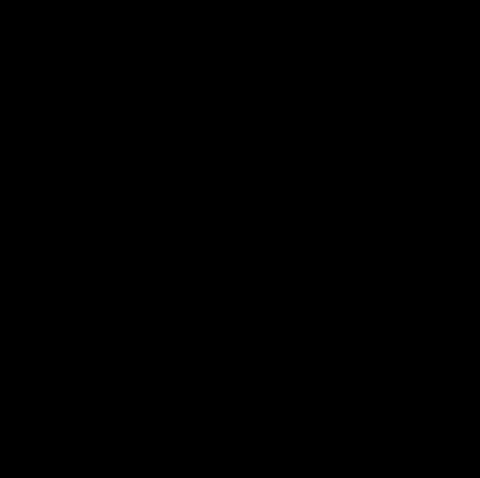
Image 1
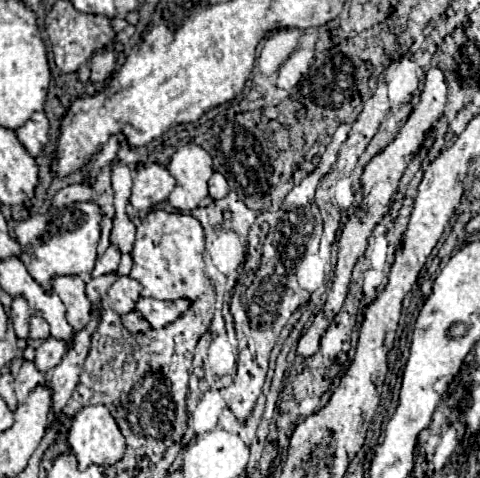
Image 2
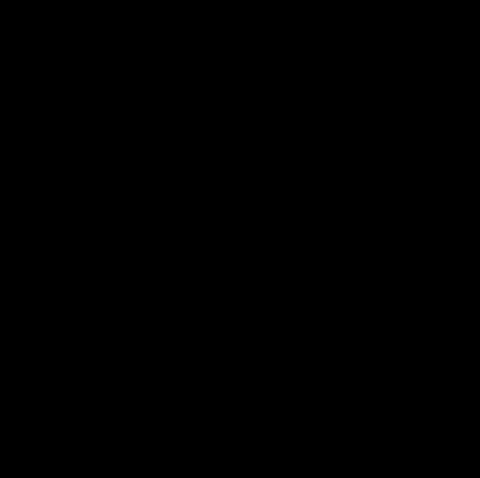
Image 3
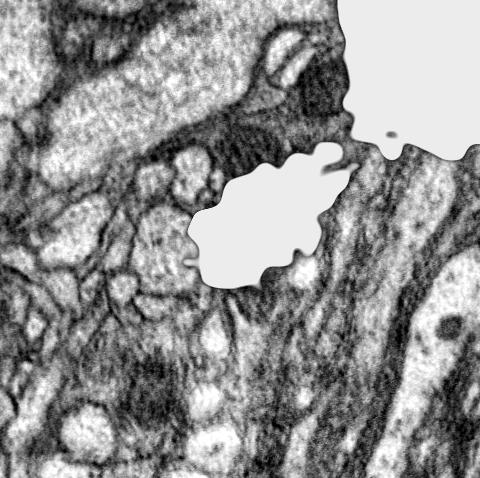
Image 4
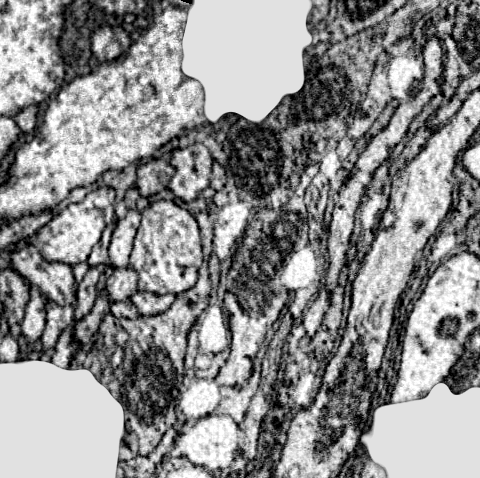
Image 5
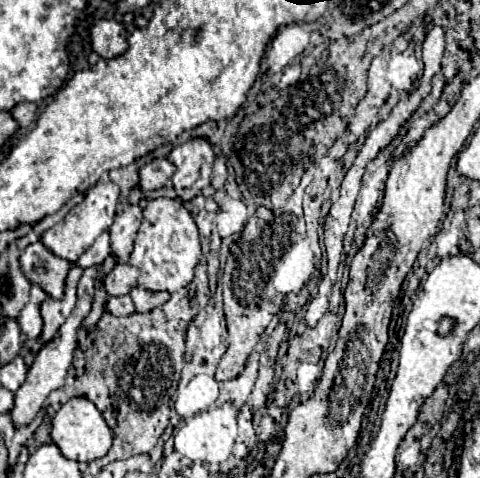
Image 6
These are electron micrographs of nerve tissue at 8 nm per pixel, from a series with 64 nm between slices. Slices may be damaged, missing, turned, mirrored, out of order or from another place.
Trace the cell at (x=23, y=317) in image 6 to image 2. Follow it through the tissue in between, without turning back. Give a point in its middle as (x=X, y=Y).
(x=39, y=328)

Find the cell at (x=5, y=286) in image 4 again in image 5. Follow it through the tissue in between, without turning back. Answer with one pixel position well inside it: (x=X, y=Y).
(x=13, y=291)

